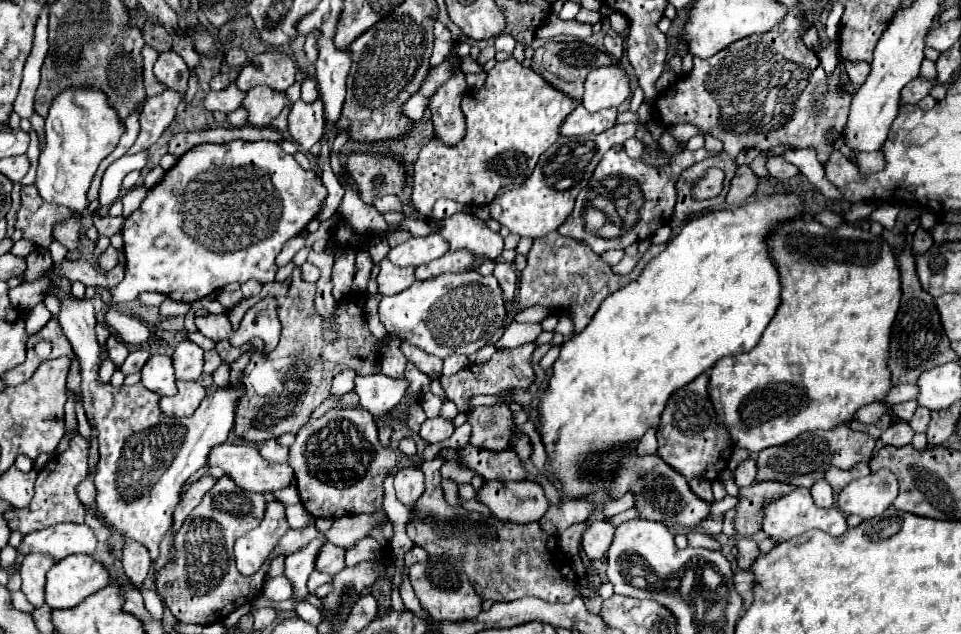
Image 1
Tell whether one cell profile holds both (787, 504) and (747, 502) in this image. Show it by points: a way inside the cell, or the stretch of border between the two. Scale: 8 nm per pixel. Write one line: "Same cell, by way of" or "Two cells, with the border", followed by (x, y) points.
Two cells, with the border (761, 530), (763, 508), (769, 502), (782, 497), (782, 495), (791, 493), (795, 488)

